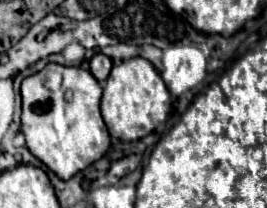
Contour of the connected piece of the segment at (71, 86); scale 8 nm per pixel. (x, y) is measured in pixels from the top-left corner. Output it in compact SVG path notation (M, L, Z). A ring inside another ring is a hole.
M48 64L44 70L22 82L22 132L26 136L26 146L38 160L58 174L58 178L72 178L106 154L110 134L100 114L100 96L100 84L84 66ZM50 70L62 76L62 86L58 90L50 90L44 84Z

